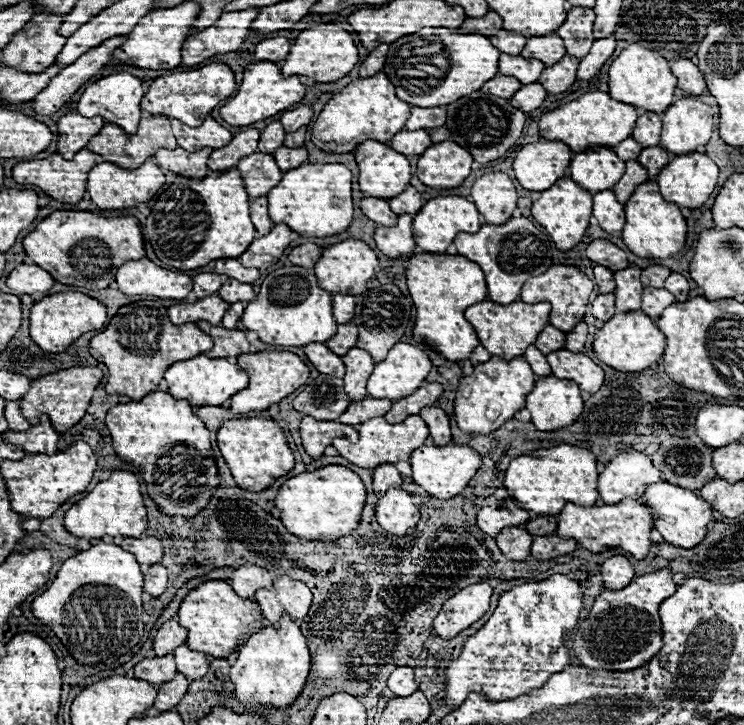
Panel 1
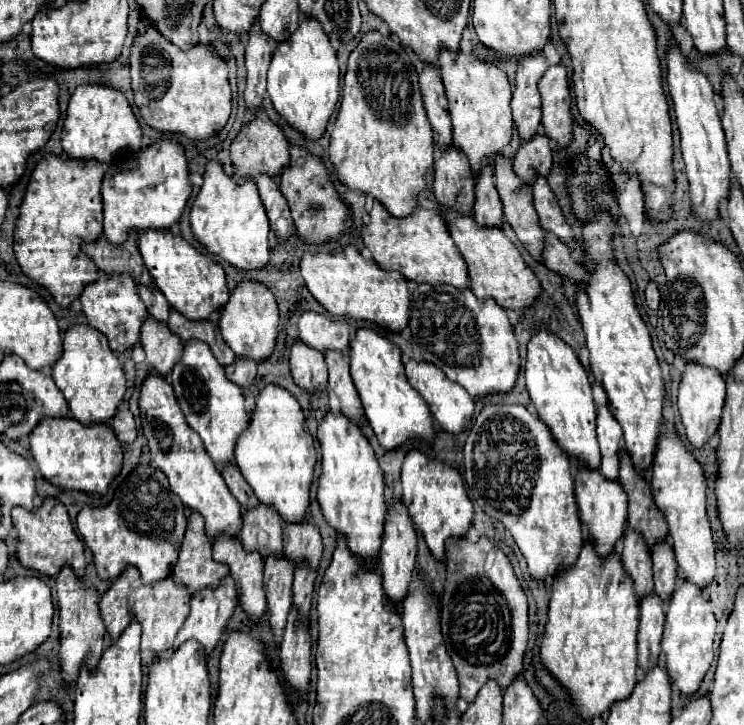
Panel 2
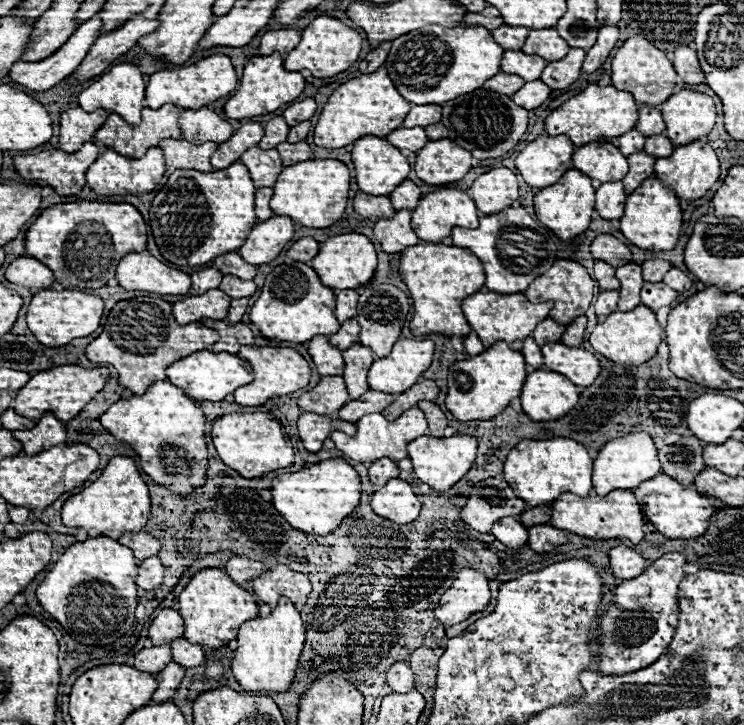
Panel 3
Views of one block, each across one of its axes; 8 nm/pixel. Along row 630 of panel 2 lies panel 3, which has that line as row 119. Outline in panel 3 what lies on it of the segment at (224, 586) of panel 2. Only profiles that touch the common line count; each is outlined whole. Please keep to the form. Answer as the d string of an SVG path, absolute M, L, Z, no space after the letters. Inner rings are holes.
M206 106L200 110L184 110L178 118L178 124L182 130L182 138L188 140L190 144L202 142L218 144L234 134L234 128Z

